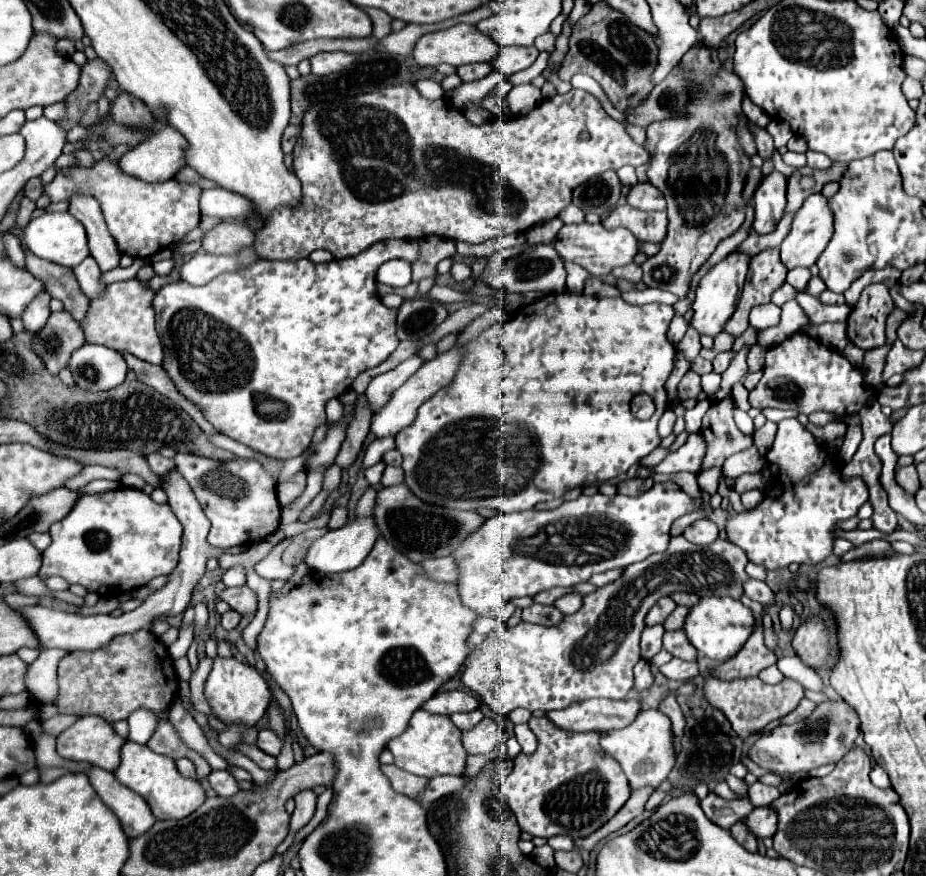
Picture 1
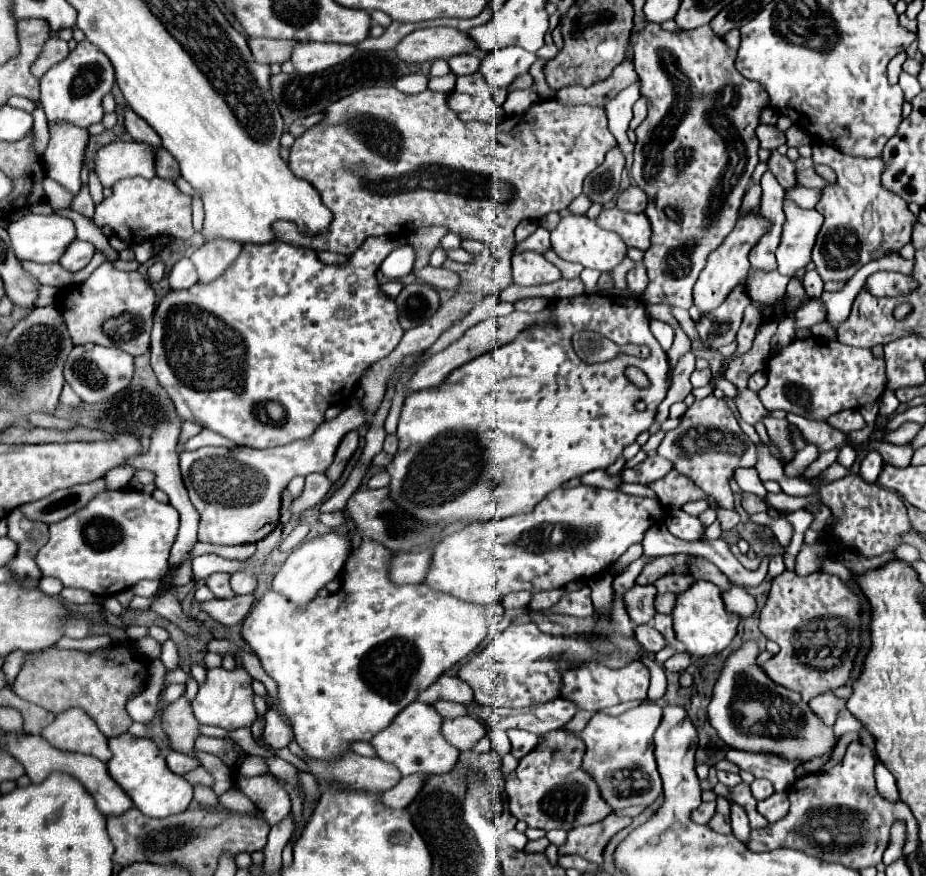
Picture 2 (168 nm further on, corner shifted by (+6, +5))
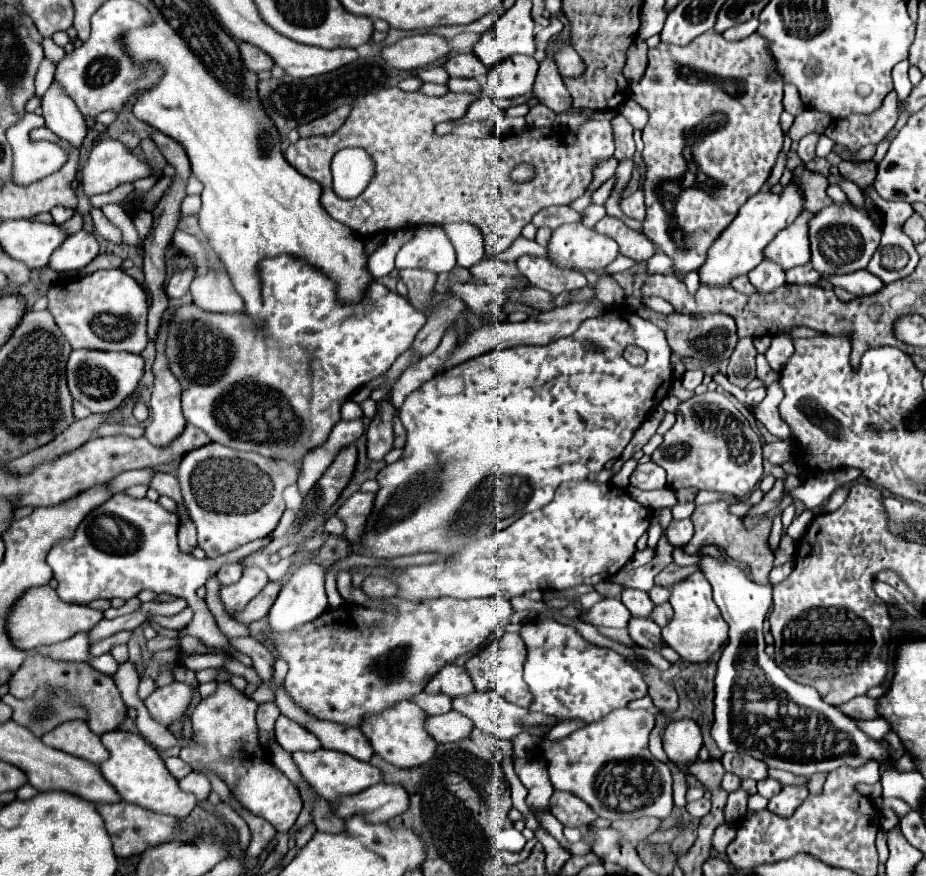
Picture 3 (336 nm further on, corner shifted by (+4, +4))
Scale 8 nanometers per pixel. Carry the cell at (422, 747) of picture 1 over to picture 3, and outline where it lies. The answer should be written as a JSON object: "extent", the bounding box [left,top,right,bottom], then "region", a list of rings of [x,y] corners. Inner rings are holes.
{"extent":[361,700,437,768],"region":[[[403,700],[393,708],[381,712],[379,716],[369,716],[369,720],[361,726],[361,730],[371,742],[377,756],[383,756],[383,760],[395,764],[397,768],[415,768],[415,764],[425,764],[427,760],[431,760],[437,748],[437,742],[431,740],[431,736],[427,736],[423,720],[427,720],[427,714],[417,704]]]}

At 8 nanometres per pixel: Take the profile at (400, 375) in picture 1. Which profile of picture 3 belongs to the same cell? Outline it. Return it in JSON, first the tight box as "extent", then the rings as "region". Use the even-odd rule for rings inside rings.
{"extent":[177,442,301,558],"region":[[[215,442],[187,452],[177,468],[177,480],[181,486],[181,494],[189,510],[189,516],[197,526],[199,548],[203,548],[209,558],[217,558],[247,542],[269,536],[279,524],[279,518],[285,510],[281,492],[287,486],[297,482],[299,470],[301,470],[301,462],[291,464],[289,460],[271,460],[267,456],[259,456],[257,452],[239,452]]]}

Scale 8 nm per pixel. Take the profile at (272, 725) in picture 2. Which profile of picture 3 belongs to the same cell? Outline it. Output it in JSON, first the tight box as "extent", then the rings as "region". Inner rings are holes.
{"extent":[275,714,321,752],"region":[[[283,714],[275,722],[275,738],[281,744],[281,748],[287,752],[297,752],[297,750],[313,752],[321,746],[311,732],[307,732],[301,724],[295,724]]]}

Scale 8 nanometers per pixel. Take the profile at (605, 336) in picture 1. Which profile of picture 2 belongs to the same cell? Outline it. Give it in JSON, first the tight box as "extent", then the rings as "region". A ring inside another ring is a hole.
{"extent":[385,295,669,525],"region":[[[579,295],[559,299],[551,307],[561,319],[561,331],[557,327],[535,327],[529,335],[519,335],[513,343],[457,367],[439,387],[415,391],[405,399],[397,427],[399,449],[385,471],[391,475],[391,499],[409,517],[425,525],[449,525],[457,521],[493,521],[533,511],[549,491],[569,479],[613,465],[623,449],[651,427],[655,409],[669,387],[669,361],[649,329],[645,305],[633,297]],[[575,329],[597,329],[617,345],[645,345],[651,355],[639,359],[621,353],[613,361],[587,365],[571,349]],[[629,365],[639,367],[649,377],[649,387],[641,389],[627,381],[625,369]],[[637,401],[645,401],[647,411],[637,411]]]}

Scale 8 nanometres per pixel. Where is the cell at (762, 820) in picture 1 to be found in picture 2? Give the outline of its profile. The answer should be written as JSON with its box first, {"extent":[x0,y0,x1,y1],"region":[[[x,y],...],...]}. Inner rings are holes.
{"extent":[757,791,789,823],"region":[[[783,791],[783,793],[773,793],[771,797],[759,801],[759,803],[757,803],[757,811],[759,811],[769,823],[779,821],[779,819],[785,817],[787,811],[789,811],[787,791]]]}

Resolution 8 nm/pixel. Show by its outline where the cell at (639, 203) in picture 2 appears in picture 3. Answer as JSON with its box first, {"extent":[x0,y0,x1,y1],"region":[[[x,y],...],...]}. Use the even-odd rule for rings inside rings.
{"extent":[621,190,645,220],"region":[[[637,190],[637,192],[633,192],[631,196],[623,198],[623,200],[621,200],[621,210],[623,210],[627,216],[635,218],[635,220],[643,220],[643,218],[645,218],[643,192],[641,192],[641,190]]]}

